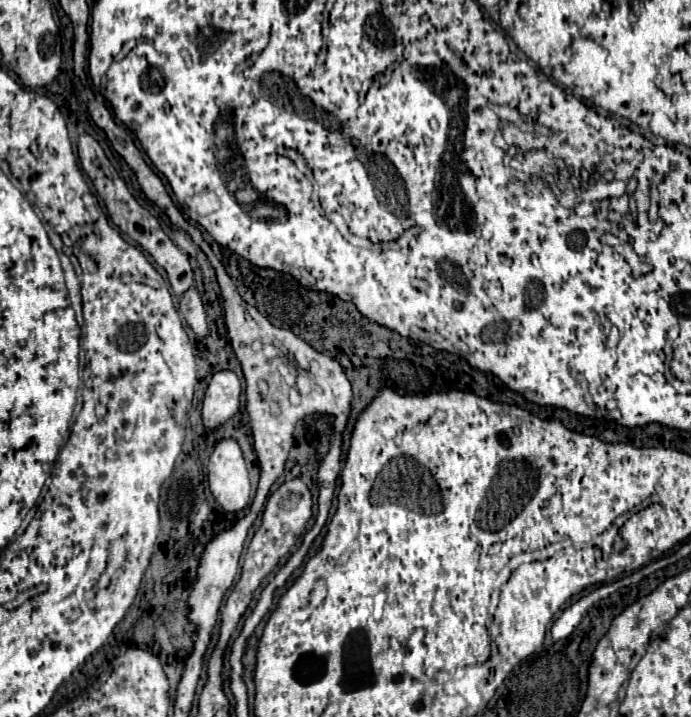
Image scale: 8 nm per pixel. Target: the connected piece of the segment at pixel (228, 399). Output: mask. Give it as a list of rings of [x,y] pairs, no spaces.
[[[218,371],[212,375],[204,403],[202,403],[202,423],[206,429],[216,429],[226,423],[240,407],[240,381],[232,371]]]

